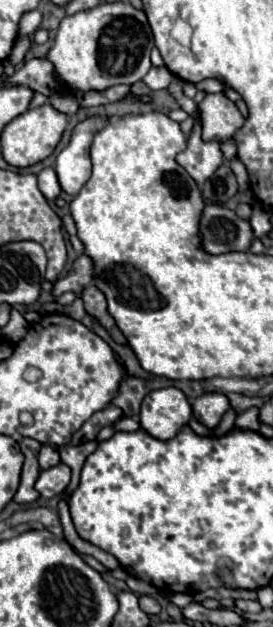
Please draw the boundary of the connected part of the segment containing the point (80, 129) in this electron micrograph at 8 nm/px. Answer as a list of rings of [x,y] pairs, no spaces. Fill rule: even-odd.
[[[88,116],[86,120],[74,126],[68,146],[58,154],[54,164],[54,170],[58,174],[58,180],[64,192],[72,196],[78,194],[80,188],[90,178],[92,164],[90,164],[88,150],[90,150],[92,138],[96,136],[96,132],[104,128],[106,122],[108,122],[106,116]]]

